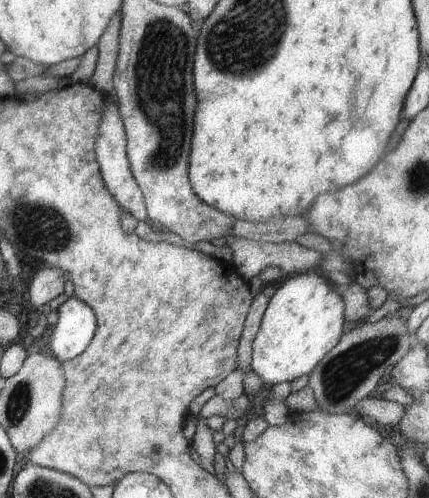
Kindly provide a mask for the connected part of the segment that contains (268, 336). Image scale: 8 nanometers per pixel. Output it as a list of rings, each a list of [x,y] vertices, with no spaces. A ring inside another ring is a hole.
[[[322,271],[295,274],[271,298],[252,345],[252,370],[275,385],[293,381],[312,369],[339,343],[343,331],[345,302]]]

